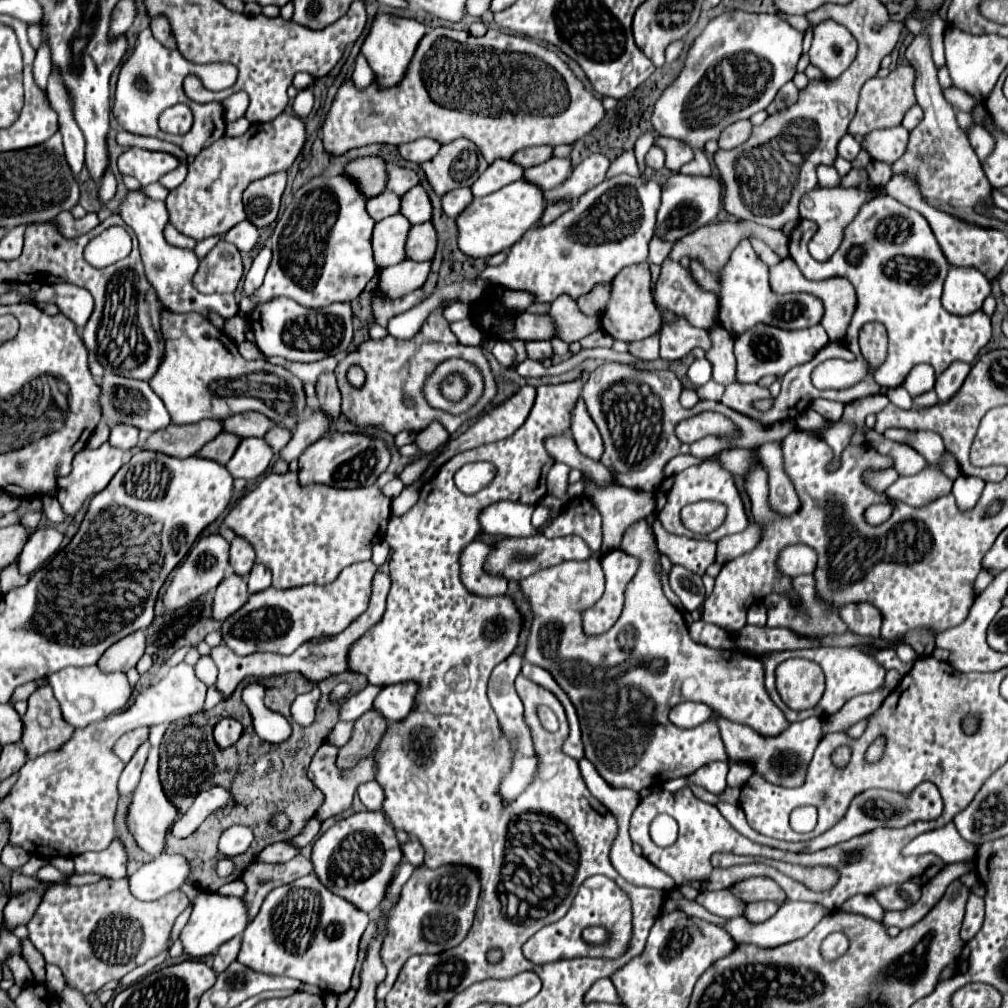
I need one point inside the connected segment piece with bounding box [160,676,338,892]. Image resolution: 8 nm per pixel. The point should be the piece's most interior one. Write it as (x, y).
(263, 778)

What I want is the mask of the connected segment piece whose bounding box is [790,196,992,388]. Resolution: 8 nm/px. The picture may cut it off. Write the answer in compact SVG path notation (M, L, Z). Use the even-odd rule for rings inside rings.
M882 196L882 198L874 198L874 202L866 202L866 206L862 206L862 212L858 212L854 222L846 228L840 248L826 262L816 262L810 256L808 242L810 242L812 234L814 234L814 222L810 222L810 220L800 220L798 226L794 228L794 232L790 234L790 256L800 266L804 276L810 280L826 280L826 278L836 278L836 276L848 278L856 290L857 314L856 312L852 314L852 320L846 330L846 336L842 338L842 344L848 350L852 350L854 354L860 354L860 350L858 350L860 328L866 322L880 322L886 326L888 358L874 374L876 384L880 384L882 388L900 386L904 382L904 378L908 376L908 372L916 364L930 364L936 374L942 374L956 360L972 364L976 360L978 352L988 344L988 340L992 336L990 334L990 318L982 310L978 314L958 318L942 308L940 296L942 296L944 278L948 274L948 262L930 230L930 224L926 222L926 218L920 212L916 212L908 206L902 206L902 202L898 202L892 196Z

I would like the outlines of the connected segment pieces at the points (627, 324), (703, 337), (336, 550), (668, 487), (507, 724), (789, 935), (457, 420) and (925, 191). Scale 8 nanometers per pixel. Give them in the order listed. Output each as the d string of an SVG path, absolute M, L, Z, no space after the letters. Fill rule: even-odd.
M646 262L638 264L638 266L628 266L626 270L618 272L618 276L612 280L610 300L606 304L602 320L610 320L612 330L608 326L606 326L606 330L616 340L624 340L624 342L644 340L644 338L654 336L654 334L660 332L662 316L660 316L658 308L652 302L652 294L650 294L650 268L648 268Z
M676 316L672 322L666 322L664 330L660 332L660 356L663 359L680 360L694 348L710 348L708 330L693 327L684 316Z
M270 472L252 492L248 492L224 518L224 526L232 528L238 536L244 536L256 548L256 562L262 562L272 570L274 588L294 588L304 584L330 584L338 574L360 560L370 560L372 546L386 534L390 518L390 500L380 494L376 486L368 488L334 488L326 484L302 486L298 472L276 474Z
M702 462L698 466L692 466L676 476L666 478L658 487L656 492L658 498L658 506L656 506L656 514L662 526L670 532L670 534L682 534L682 536L690 536L690 532L684 528L684 524L680 522L680 510L684 508L684 504L692 504L701 500L716 500L722 502L728 512L726 512L726 520L722 526L718 526L714 532L710 532L705 539L712 542L718 542L728 534L734 532L742 532L748 526L748 518L744 514L744 506L742 506L742 498L734 486L734 478L728 470L724 470L722 466L718 466L718 462Z
M512 654L508 656L506 660L502 660L490 674L490 682L488 682L488 700L492 704L492 710L494 714L498 716L498 724L502 728L502 734L512 742L512 736L520 738L520 746L516 746L514 742L514 748L520 748L520 752L528 754L528 748L532 750L532 738L530 738L530 730L528 726L524 724L524 718L522 718L522 712L524 712L524 706L522 706L522 700L518 698L516 694L516 688L514 688L514 680L516 676L520 674L520 666L522 666L522 656L518 654Z
M786 900L784 906L778 910L778 914L774 914L774 918L770 918L770 920L764 922L764 924L750 924L750 922L746 922L746 918L738 916L738 918L726 920L726 924L722 924L722 928L724 928L738 944L750 942L750 944L756 944L756 946L762 946L762 948L774 948L774 946L782 946L782 944L786 944L786 942L804 938L828 912L830 912L830 910L828 910L826 906L820 906L820 904Z
M432 312L426 318L426 322L422 324L422 328L418 330L418 334L412 336L410 340L398 340L392 336L386 336L382 340L368 340L368 342L360 344L360 348L356 352L348 354L342 362L338 362L334 372L338 374L338 384L342 390L342 412L358 428L380 426L390 434L398 434L402 430L424 430L432 420L440 420L446 426L446 430L452 434L472 416L480 416L482 410L488 406L488 402L496 394L496 382L494 382L494 376L490 372L490 366L488 366L482 350L478 346L462 346L456 340L456 336L452 334L446 318L440 312ZM448 358L462 358L462 360L474 364L480 370L482 380L484 380L484 392L482 392L480 400L468 412L464 412L460 416L432 408L422 394L426 378L438 368L440 362L444 362ZM350 366L360 366L364 370L366 382L362 388L354 388L348 382L346 376L348 376Z
M916 34L910 46L906 48L906 60L916 72L914 94L918 106L924 110L922 122L910 132L906 154L902 154L892 164L892 174L912 174L918 182L918 188L924 198L932 202L944 202L956 208L976 210L980 204L992 206L992 186L982 170L974 148L970 146L966 134L956 122L956 112L952 104L944 98L938 84L938 72L932 62L932 48L928 34Z

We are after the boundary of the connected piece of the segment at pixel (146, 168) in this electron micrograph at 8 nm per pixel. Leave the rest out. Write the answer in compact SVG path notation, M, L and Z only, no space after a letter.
M128 148L118 158L118 170L122 174L134 176L142 186L158 182L160 176L174 170L178 160L172 154L164 152L148 152L142 148Z

